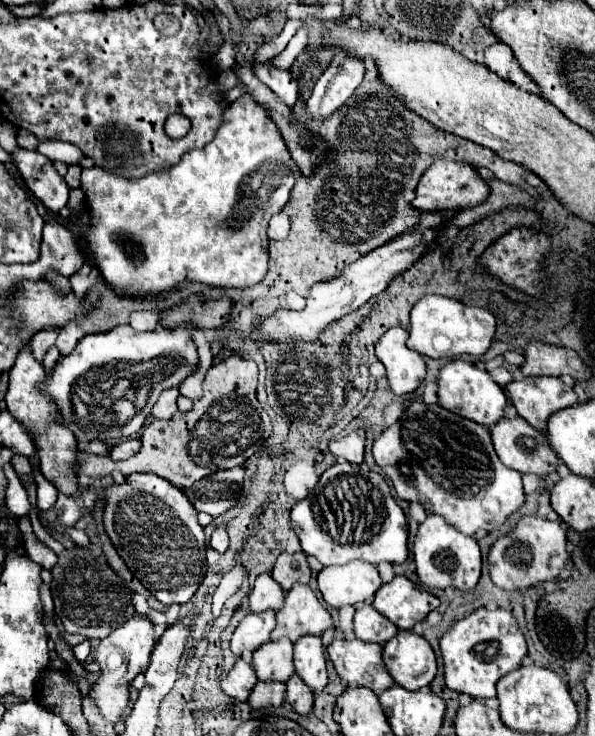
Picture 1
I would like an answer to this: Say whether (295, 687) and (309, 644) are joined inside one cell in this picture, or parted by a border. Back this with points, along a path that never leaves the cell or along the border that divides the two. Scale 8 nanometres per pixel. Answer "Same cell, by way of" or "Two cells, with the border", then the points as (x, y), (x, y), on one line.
Two cells, with the border (295, 672), (300, 676), (300, 679), (302, 679), (302, 681), (304, 681), (304, 683), (306, 683), (308, 687), (311, 687), (312, 691), (315, 692)

